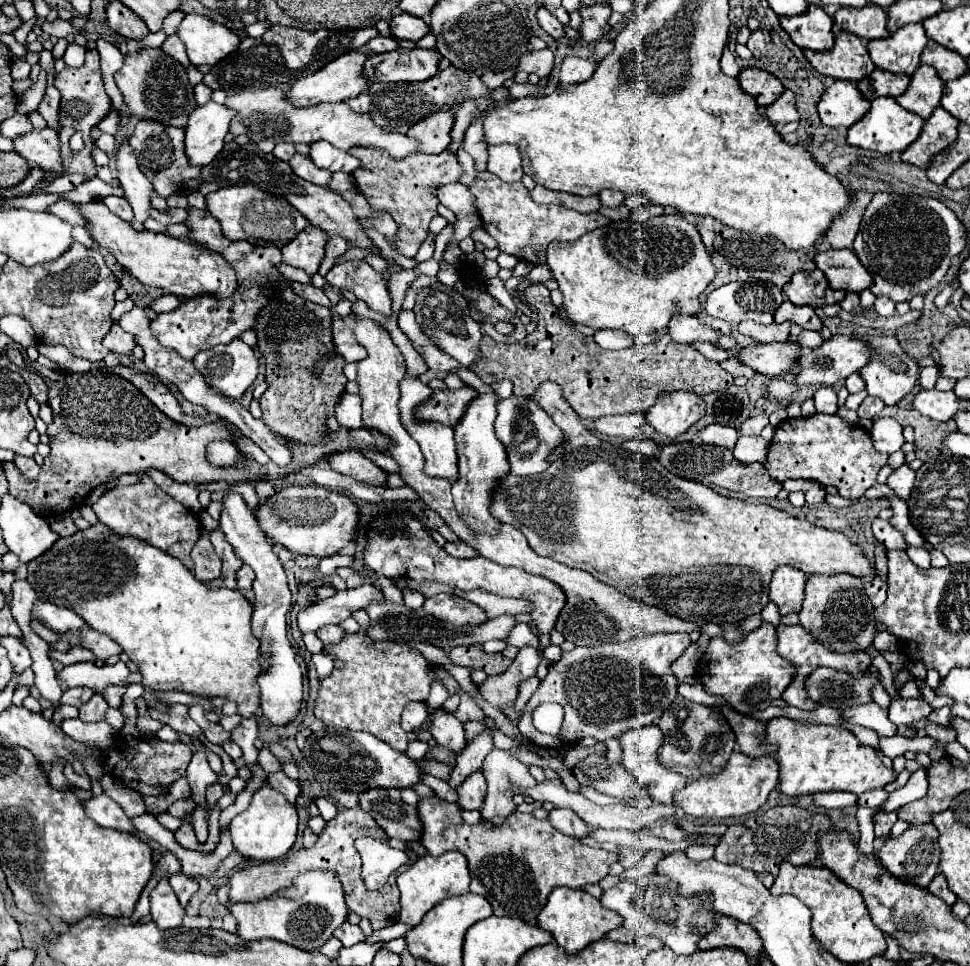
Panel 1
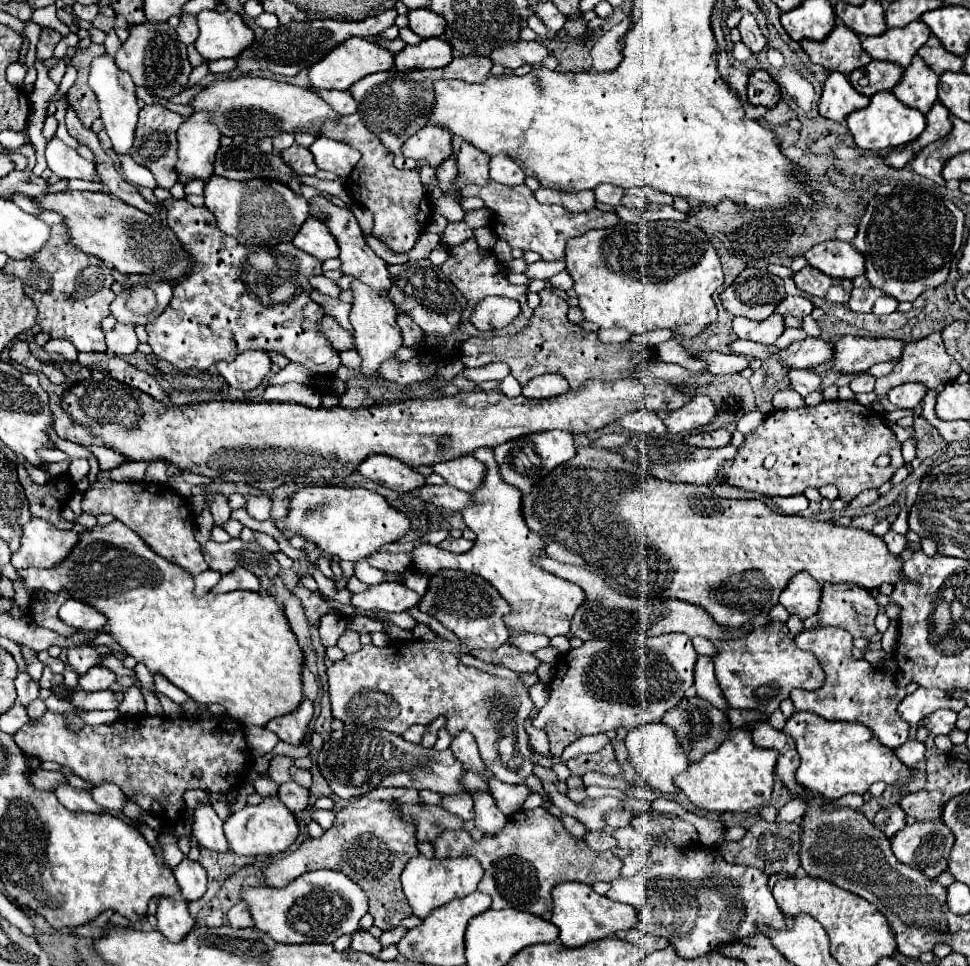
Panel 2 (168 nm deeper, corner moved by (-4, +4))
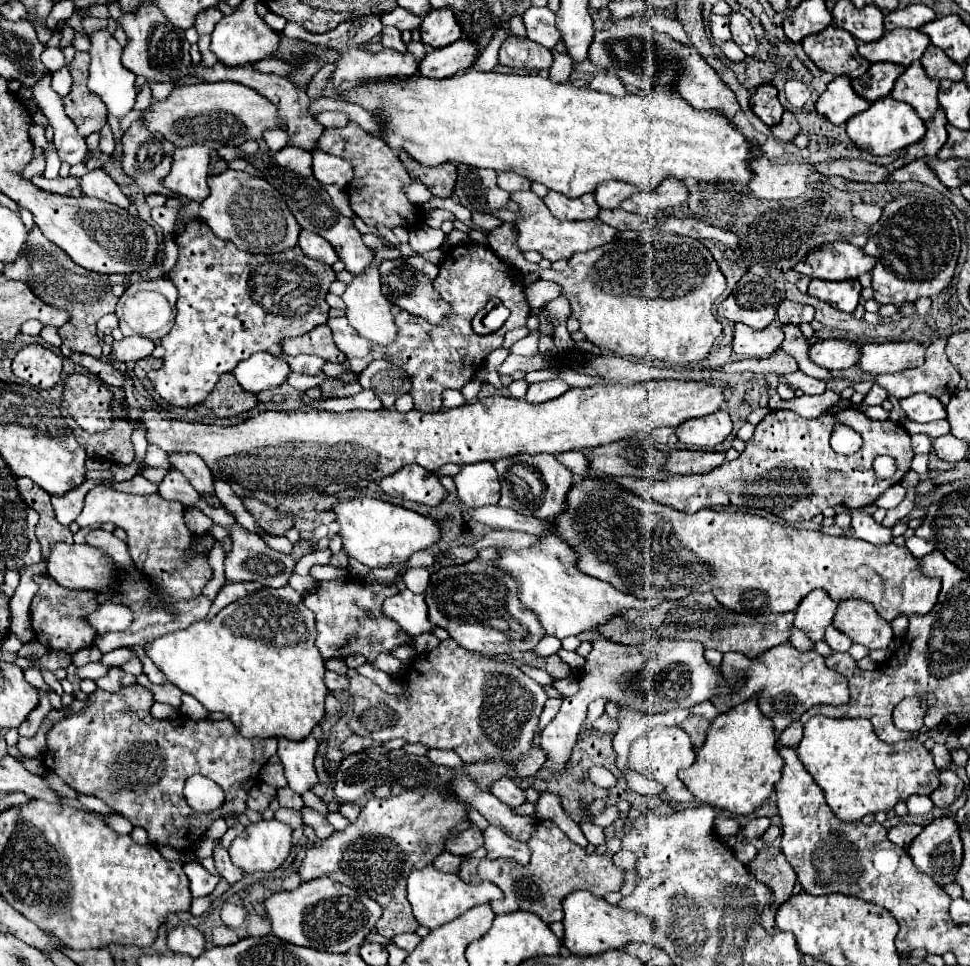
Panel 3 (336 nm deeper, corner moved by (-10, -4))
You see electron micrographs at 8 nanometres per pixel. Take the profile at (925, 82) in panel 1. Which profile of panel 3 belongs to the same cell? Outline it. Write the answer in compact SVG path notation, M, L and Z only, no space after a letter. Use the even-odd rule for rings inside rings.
M914 61L914 65L898 77L890 95L912 105L918 117L930 121L938 109L938 85L940 81L926 77L920 61Z

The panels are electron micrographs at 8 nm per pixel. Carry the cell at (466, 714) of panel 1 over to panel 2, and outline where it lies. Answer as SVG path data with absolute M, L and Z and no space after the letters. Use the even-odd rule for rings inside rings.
M436 637L434 641L398 641L380 649L376 645L362 647L358 653L346 655L342 661L336 661L328 669L328 685L330 685L330 703L332 715L344 723L364 725L372 729L384 729L396 735L402 735L410 725L430 725L436 717L446 717L446 731L456 737L460 729L468 729L478 743L480 755L486 767L500 781L526 781L532 775L528 735L524 731L524 723L534 709L528 687L516 679L502 679L474 667L468 667L460 661L462 649L444 639Z

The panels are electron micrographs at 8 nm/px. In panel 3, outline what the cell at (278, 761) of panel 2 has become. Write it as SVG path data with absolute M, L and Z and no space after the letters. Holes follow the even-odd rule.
M282 787L278 789L278 799L280 799L280 807L290 807L290 809L300 809L302 803L302 795L298 795L296 791L292 791L290 787Z

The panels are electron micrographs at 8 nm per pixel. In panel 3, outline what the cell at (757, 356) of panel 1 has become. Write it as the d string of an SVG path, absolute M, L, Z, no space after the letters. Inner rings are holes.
M824 339L810 345L810 361L828 369L848 369L858 361L858 345L846 339Z

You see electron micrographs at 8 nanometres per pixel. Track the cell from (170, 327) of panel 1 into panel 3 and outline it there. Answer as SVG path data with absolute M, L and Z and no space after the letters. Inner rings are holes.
M188 219L182 225L184 229L174 237L178 245L178 261L168 273L168 277L178 289L178 315L170 333L162 337L162 347L166 349L164 365L162 369L148 375L158 395L176 407L198 405L216 385L220 375L232 373L242 359L258 351L266 351L272 357L286 361L292 371L304 375L322 375L326 359L314 355L290 357L282 351L282 341L290 337L302 337L304 333L328 321L330 307L326 303L326 293L330 283L336 279L334 269L326 263L306 257L300 247L282 253L252 255L240 251L232 241L218 239L202 219Z

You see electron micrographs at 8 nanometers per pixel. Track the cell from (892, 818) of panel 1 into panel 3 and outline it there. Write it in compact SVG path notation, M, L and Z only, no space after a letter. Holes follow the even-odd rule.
M900 823L900 825L894 825L894 827L888 831L888 837L890 837L890 841L894 841L898 847L904 847L904 849L906 849L920 831L922 831L920 825Z

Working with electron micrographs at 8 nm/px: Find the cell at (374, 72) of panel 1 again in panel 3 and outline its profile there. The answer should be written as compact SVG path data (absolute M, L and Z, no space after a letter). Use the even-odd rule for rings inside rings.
M456 41L440 49L432 49L422 61L420 61L420 75L432 77L432 79L444 79L450 75L456 75L460 69L468 69L474 63L474 57L478 55L476 45L466 45L466 41Z

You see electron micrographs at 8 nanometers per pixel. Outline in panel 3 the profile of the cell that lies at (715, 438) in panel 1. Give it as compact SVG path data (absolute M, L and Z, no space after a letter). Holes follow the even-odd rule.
M672 451L666 471L672 475L692 475L692 473L710 473L714 467L722 465L726 455L720 451Z

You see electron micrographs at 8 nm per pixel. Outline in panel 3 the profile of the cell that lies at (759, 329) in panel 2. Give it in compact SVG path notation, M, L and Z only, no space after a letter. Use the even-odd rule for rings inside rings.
M744 323L734 325L734 351L742 357L764 359L772 355L784 341L784 333L778 325L768 325L766 329L752 329Z

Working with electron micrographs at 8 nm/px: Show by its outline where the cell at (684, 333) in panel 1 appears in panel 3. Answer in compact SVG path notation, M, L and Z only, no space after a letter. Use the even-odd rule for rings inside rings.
M798 370L794 373L784 375L787 383L802 393L808 395L822 394L826 390L826 382L804 374Z

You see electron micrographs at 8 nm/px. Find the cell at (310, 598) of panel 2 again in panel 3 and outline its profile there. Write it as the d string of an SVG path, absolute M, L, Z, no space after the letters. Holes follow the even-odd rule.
M354 579L346 581L320 581L318 589L304 597L304 605L314 611L316 615L316 647L324 659L330 657L348 657L354 653L360 653L368 659L368 663L374 661L378 653L390 653L392 647L404 645L408 641L406 631L396 621L390 621L382 615L380 607L384 599L392 597L396 591L394 585L360 585L358 589L352 585L358 583ZM364 611L372 611L374 619L366 617Z

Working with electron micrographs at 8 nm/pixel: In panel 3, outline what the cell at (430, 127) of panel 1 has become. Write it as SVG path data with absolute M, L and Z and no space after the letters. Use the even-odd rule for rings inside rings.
M406 151L398 153L398 157L402 159L408 173L412 177L420 179L432 191L432 195L450 197L450 193L454 191L454 183L456 183L456 165L454 163L440 163L436 167L428 167L428 165L414 161Z

